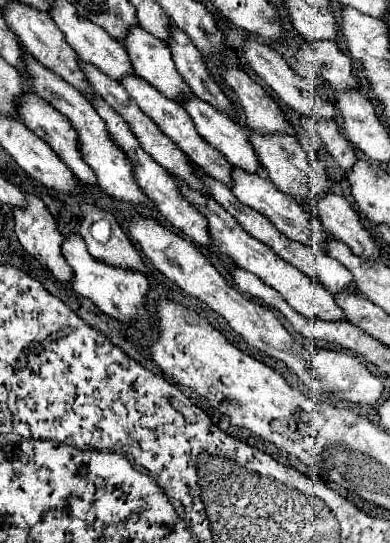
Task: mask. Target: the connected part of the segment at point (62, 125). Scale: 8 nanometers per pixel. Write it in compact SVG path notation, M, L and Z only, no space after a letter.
M27 94L23 96L23 100L19 102L19 114L21 114L21 120L23 124L35 132L41 140L45 140L55 152L57 156L73 170L73 174L83 182L83 184L89 184L89 186L95 186L97 184L97 176L95 172L91 170L91 166L83 160L81 152L79 152L79 140L77 140L77 132L71 128L71 122L61 114L57 112L55 108L51 108L51 104L47 104L43 98L35 96L35 94Z

